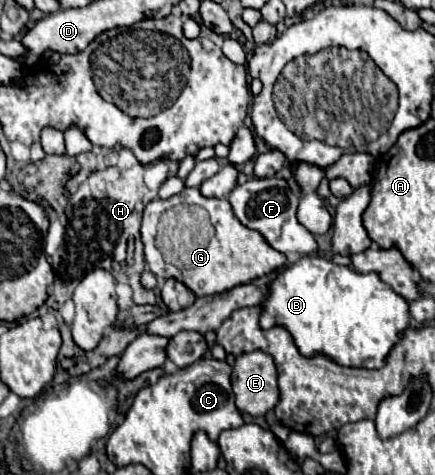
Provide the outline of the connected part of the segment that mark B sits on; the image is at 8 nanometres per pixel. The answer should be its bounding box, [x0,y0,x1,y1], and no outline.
[259,256,407,368]

